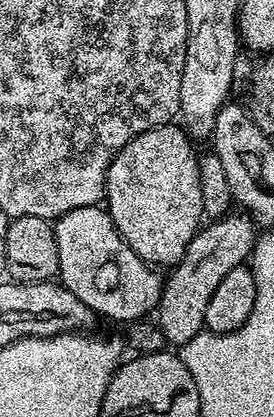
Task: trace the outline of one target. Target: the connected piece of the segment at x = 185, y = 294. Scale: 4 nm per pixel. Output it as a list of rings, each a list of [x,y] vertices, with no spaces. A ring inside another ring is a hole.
[[[229,212],[223,218],[209,221],[190,240],[182,260],[171,267],[169,278],[162,282],[162,301],[158,307],[158,325],[164,332],[165,343],[182,348],[205,329],[206,304],[214,296],[214,288],[234,268],[245,265],[256,247],[258,227],[249,215]]]

